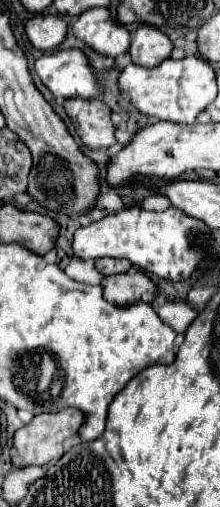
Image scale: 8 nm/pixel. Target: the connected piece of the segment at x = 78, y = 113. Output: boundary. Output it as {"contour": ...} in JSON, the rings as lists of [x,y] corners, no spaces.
{"contour":[[[71,97],[63,103],[65,113],[75,125],[77,135],[87,147],[111,147],[115,145],[115,125],[109,119],[111,109],[99,99]]]}

